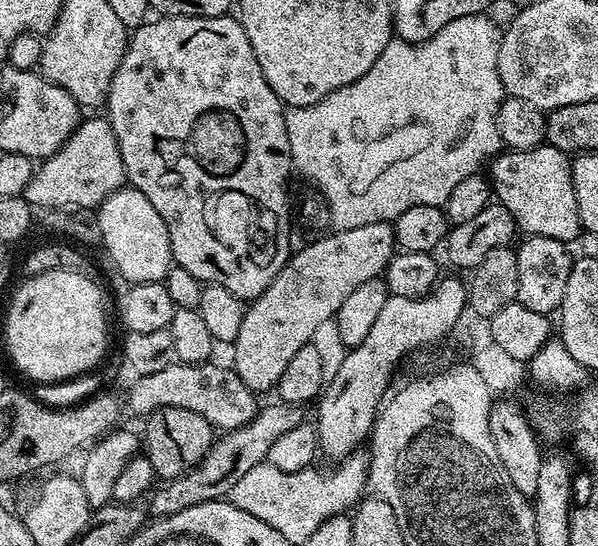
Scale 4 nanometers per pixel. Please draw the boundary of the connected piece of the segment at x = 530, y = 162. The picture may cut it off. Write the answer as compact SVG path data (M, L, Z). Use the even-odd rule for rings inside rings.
M547 144L529 150L505 149L492 159L490 169L490 181L499 205L508 209L525 235L550 236L572 244L582 234L578 196L574 196L572 163L565 151Z

